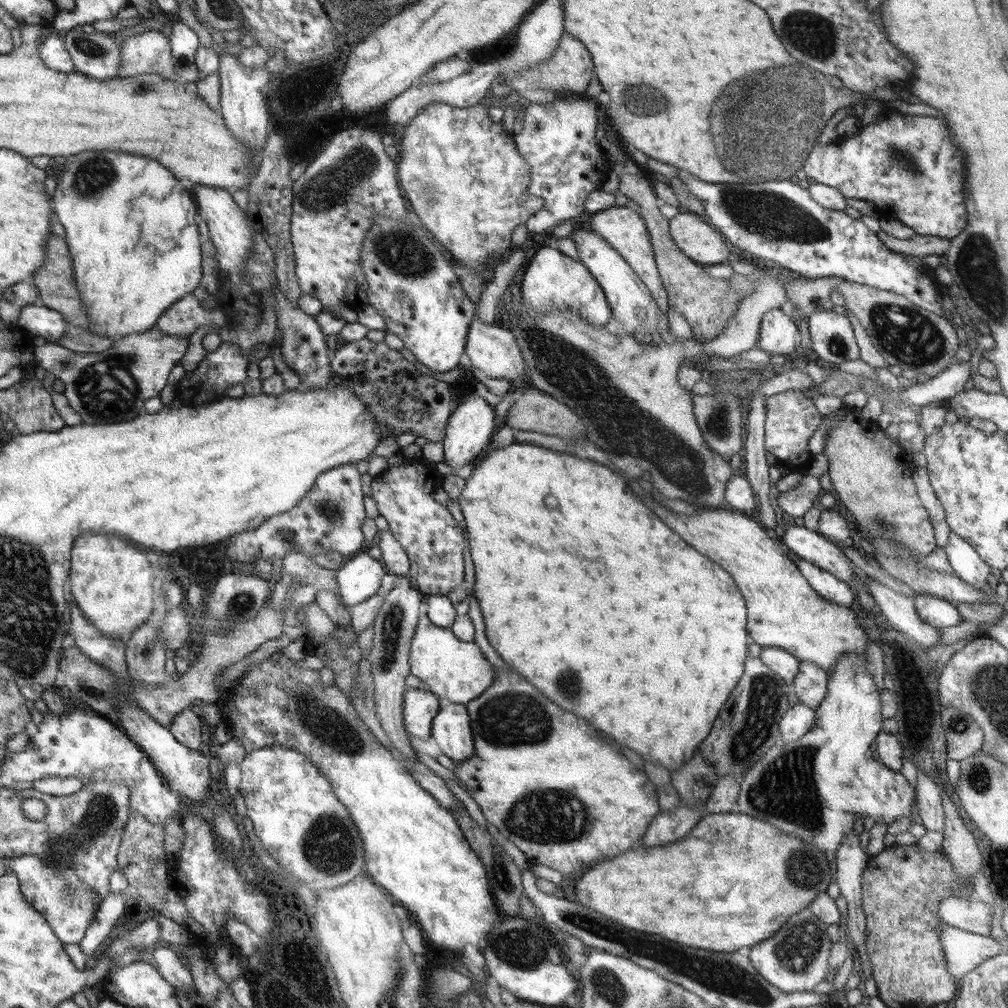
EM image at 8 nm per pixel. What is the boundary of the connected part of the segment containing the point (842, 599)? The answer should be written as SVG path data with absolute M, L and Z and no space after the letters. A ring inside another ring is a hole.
M794 553L794 558L796 558L798 568L801 569L806 580L812 585L814 591L818 591L818 595L846 606L850 606L856 600L852 588L846 581L834 576L834 573L826 572L826 569L818 567L817 564L798 557L796 553Z

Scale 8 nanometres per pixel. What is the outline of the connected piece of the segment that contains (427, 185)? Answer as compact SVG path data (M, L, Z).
M432 102L432 104L426 104L426 108L420 108L420 112L412 118L408 125L402 129L402 136L398 136L398 162L397 162L397 176L398 182L405 188L406 196L409 197L411 208L415 214L415 219L422 220L419 222L422 227L434 232L434 236L438 236L438 240L442 240L442 245L446 251L451 252L454 256L454 260L458 264L462 264L463 269L468 274L481 272L486 269L487 259L494 252L499 252L504 256L510 248L510 234L512 230L518 226L518 224L525 224L530 216L537 214L544 205L544 200L536 196L527 196L526 188L529 188L530 182L533 180L533 173L530 172L529 164L526 164L524 156L518 152L517 146L514 146L514 140L512 140L512 134L508 134L508 131L504 132L504 128L500 126L500 122L492 122L490 116L488 116L487 106L484 103L475 103L472 106L466 108L458 108L454 105L446 104L446 102Z

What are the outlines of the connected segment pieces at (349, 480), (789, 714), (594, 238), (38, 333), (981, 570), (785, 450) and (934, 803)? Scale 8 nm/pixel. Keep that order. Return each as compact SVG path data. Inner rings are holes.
M342 464L342 466L336 466L332 469L317 479L312 490L292 510L270 517L256 529L239 532L237 535L232 535L228 540L224 540L224 542L228 542L226 550L224 550L226 556L234 562L242 562L245 568L253 568L256 560L260 560L260 558L270 560L272 563L272 558L283 558L292 550L302 550L304 554L308 554L310 557L314 554L320 554L320 552L328 552L328 550L340 552L346 558L362 553L360 546L364 546L365 534L362 534L361 527L362 520L366 520L362 474L358 472L354 464Z
M806 704L792 706L782 716L778 729L781 732L781 744L791 745L805 736L817 722L816 711Z
M584 228L574 232L571 240L578 248L579 261L586 266L594 279L601 284L606 300L609 301L610 308L613 309L613 318L605 326L607 330L615 334L615 336L652 335L654 331L659 330L662 343L677 342L678 339L674 339L672 334L669 334L667 314L660 310L660 306L652 298L652 292L646 288L644 282L632 271L632 268L617 250L614 250L598 234L591 230L584 230Z
M22 304L17 324L36 338L41 337L53 343L60 341L67 334L69 326L59 312L34 304Z
M950 531L944 550L955 574L963 581L980 591L988 587L986 578L992 567L980 558L980 553L968 541Z
M789 389L766 397L765 449L776 456L778 463L786 465L792 472L806 470L812 462L812 454L808 452L808 440L814 430L822 422L822 414L816 410L812 400L804 395L804 391ZM808 454L808 466L806 466Z
M926 771L917 772L916 820L928 831L943 831L945 817L943 814L942 794L934 779Z

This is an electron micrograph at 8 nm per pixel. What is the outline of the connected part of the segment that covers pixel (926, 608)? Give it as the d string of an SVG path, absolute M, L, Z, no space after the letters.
M928 594L914 595L914 597L916 611L924 622L938 629L945 626L958 626L963 622L955 603Z

